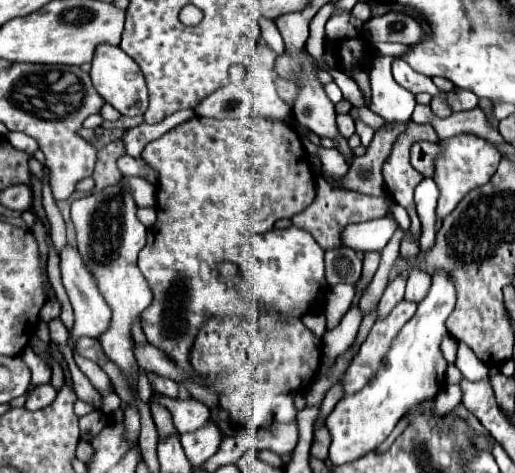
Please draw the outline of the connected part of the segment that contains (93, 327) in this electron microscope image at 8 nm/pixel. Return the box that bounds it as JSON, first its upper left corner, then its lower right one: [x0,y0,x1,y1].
[60,245,112,345]

